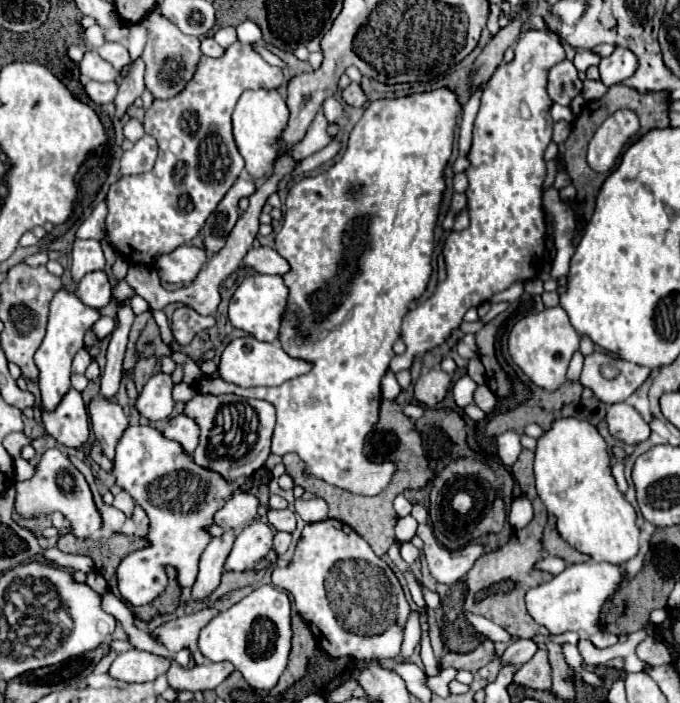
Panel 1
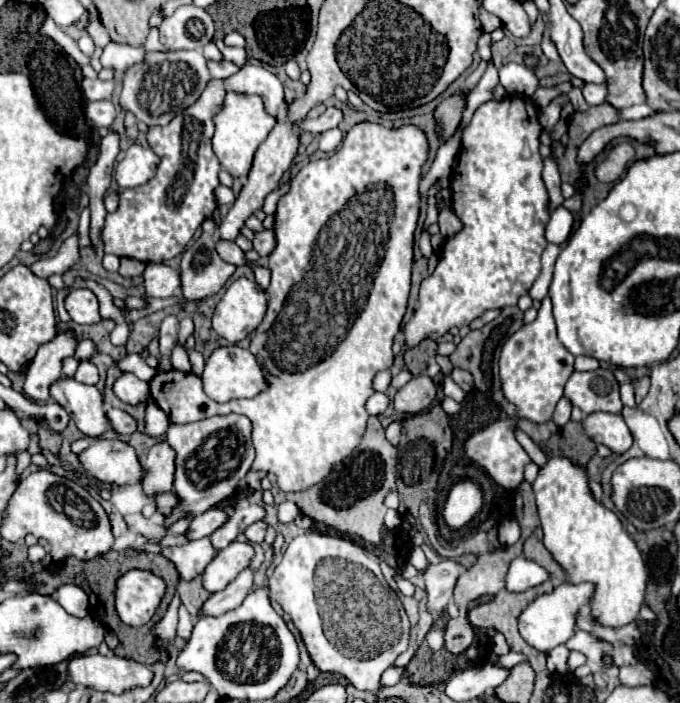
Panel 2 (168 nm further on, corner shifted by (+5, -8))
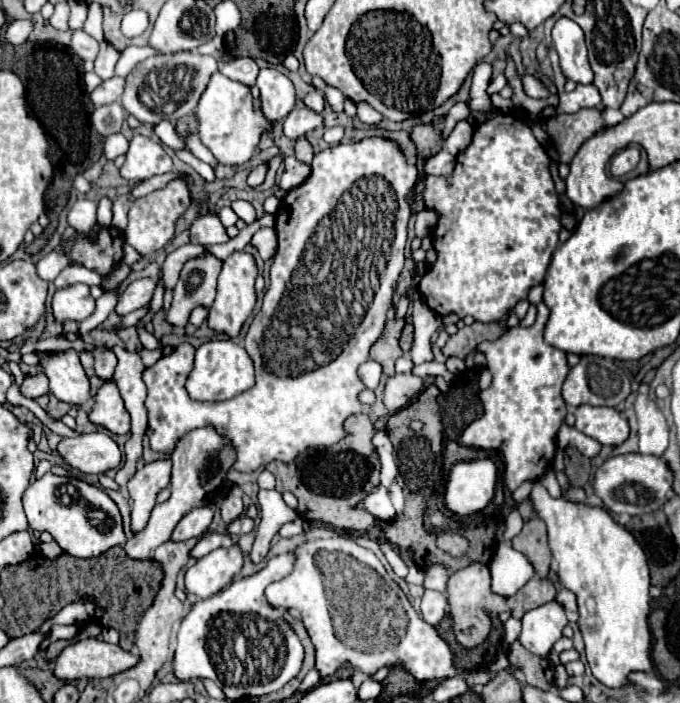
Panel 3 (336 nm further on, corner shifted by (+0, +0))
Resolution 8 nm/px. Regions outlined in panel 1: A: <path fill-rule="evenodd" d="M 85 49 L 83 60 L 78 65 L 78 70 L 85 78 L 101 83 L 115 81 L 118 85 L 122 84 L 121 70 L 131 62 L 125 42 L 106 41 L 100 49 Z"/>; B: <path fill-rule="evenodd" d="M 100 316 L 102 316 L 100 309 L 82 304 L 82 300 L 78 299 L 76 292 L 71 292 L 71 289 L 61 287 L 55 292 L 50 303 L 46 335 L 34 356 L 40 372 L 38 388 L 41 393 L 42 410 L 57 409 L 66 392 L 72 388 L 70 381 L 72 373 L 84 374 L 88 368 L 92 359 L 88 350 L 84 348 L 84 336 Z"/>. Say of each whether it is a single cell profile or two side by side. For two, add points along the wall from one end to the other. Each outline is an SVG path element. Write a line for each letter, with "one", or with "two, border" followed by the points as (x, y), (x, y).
A: two, border (97, 49), (96, 51), (115, 69), (115, 80)
B: two, border (83, 346), (72, 359), (72, 372)

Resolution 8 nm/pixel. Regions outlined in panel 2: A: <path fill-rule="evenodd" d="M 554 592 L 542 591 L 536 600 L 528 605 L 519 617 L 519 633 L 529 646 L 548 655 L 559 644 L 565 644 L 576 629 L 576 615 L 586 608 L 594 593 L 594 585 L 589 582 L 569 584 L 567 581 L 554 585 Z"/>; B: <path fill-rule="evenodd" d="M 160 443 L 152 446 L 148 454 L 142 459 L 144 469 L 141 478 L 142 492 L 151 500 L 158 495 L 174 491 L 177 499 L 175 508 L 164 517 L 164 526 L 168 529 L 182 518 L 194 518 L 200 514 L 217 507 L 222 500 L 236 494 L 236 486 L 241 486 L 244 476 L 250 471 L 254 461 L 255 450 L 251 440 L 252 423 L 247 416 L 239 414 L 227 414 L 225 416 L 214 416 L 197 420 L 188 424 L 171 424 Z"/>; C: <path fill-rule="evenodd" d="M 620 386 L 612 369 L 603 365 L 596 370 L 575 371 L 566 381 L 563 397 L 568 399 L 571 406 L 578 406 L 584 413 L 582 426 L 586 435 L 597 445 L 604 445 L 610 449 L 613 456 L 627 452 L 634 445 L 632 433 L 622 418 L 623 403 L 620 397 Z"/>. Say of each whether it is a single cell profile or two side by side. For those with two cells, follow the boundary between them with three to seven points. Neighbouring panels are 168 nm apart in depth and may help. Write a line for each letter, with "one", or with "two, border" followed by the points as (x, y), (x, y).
A: one
B: two, border (163, 439), (175, 454), (173, 490)
C: two, border (620, 414), (610, 411), (593, 411), (585, 415)

